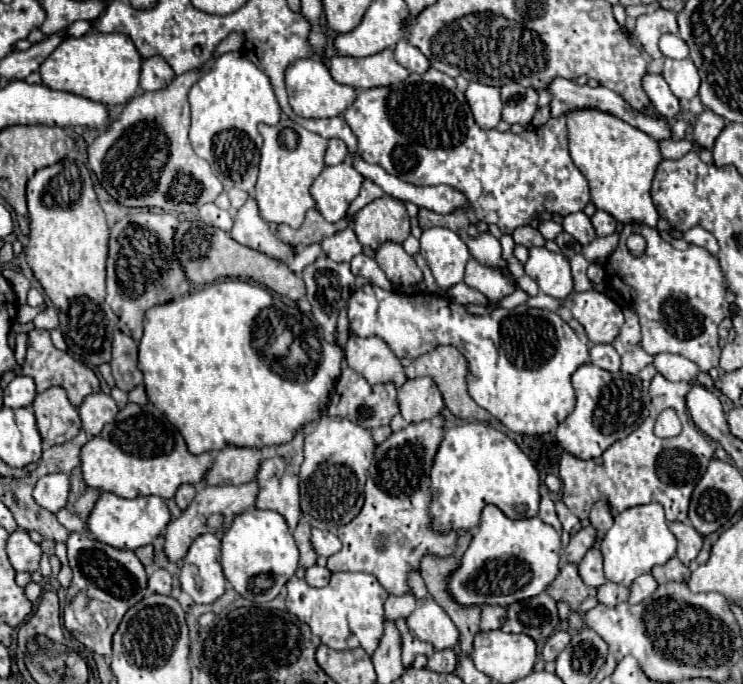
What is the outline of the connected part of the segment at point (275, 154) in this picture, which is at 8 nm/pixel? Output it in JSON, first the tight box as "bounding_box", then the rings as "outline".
{"bounding_box":[256,120,328,228],"outline":[[[292,120],[278,122],[276,126],[258,126],[264,144],[260,158],[260,172],[256,182],[256,202],[260,208],[260,216],[266,222],[288,224],[290,228],[298,228],[304,222],[304,214],[314,208],[314,198],[310,196],[310,186],[324,170],[324,154],[328,140],[308,132]]]}

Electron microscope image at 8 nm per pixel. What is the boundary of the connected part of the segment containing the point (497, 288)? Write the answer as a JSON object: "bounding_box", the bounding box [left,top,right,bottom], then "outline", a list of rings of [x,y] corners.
{"bounding_box":[464,258,516,300],"outline":[[[470,258],[470,262],[466,264],[464,282],[470,288],[482,292],[488,300],[502,300],[516,290],[514,280],[510,276],[506,276],[504,270],[480,264],[474,258]]]}

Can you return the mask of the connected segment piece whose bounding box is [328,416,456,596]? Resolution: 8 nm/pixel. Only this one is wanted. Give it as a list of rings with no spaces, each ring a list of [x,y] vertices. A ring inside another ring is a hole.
[[[436,416],[436,418],[430,418],[430,420],[410,424],[404,430],[394,432],[384,444],[376,446],[374,464],[376,464],[378,470],[372,470],[372,466],[370,466],[366,490],[364,490],[366,500],[364,500],[360,514],[352,522],[338,528],[338,538],[342,540],[342,550],[328,558],[328,570],[330,572],[344,572],[344,570],[366,572],[366,574],[372,574],[388,594],[404,596],[404,594],[410,592],[408,574],[420,570],[420,560],[426,554],[434,554],[434,556],[440,556],[440,558],[454,554],[456,532],[448,532],[448,534],[432,532],[430,516],[428,516],[430,468],[432,468],[432,462],[434,462],[434,454],[436,454],[440,442],[442,442],[442,436],[444,436],[444,420],[442,420],[442,416]]]

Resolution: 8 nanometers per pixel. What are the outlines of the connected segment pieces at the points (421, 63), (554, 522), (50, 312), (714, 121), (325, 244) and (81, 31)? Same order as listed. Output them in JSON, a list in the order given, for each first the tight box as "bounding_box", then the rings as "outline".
[{"bounding_box":[394,40,430,74],"outline":[[[400,40],[400,42],[396,44],[394,56],[396,56],[396,60],[398,60],[408,72],[424,74],[424,72],[430,68],[428,58],[426,58],[416,46],[412,46],[412,44],[406,42],[406,40]]]},{"bounding_box":[538,496,562,532],"outline":[[[544,496],[544,498],[540,500],[540,512],[538,512],[538,518],[540,518],[542,522],[554,526],[554,530],[562,532],[562,526],[560,526],[560,522],[558,522],[558,516],[556,516],[556,510],[554,510],[554,502],[552,502],[548,496]]]},{"bounding_box":[34,306,58,330],"outline":[[[54,306],[44,308],[36,318],[34,318],[34,326],[42,328],[42,330],[52,330],[58,328],[58,310]]]},{"bounding_box":[694,110,726,150],"outline":[[[704,110],[704,112],[698,116],[696,124],[694,124],[694,144],[696,144],[698,148],[710,150],[710,148],[714,146],[716,136],[722,132],[724,124],[726,124],[726,120],[724,120],[722,116],[714,114],[712,110]]]},{"bounding_box":[322,228,362,262],"outline":[[[346,228],[342,232],[336,232],[330,238],[324,238],[322,240],[322,250],[334,262],[350,262],[356,254],[362,252],[362,244],[358,242],[354,230]]]},{"bounding_box":[66,21,90,37],"outline":[[[77,21],[66,28],[66,37],[80,37],[86,34],[90,26],[90,21]]]}]

